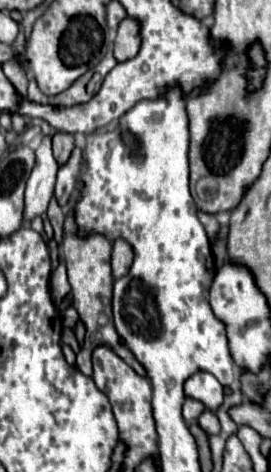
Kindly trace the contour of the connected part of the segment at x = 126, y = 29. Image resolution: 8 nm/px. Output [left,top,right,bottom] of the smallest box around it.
[114,19,140,61]

